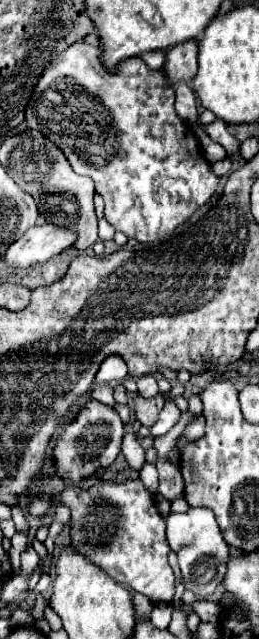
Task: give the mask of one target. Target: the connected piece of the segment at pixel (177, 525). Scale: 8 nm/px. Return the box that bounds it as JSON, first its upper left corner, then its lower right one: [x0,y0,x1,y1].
[167,509,229,597]

